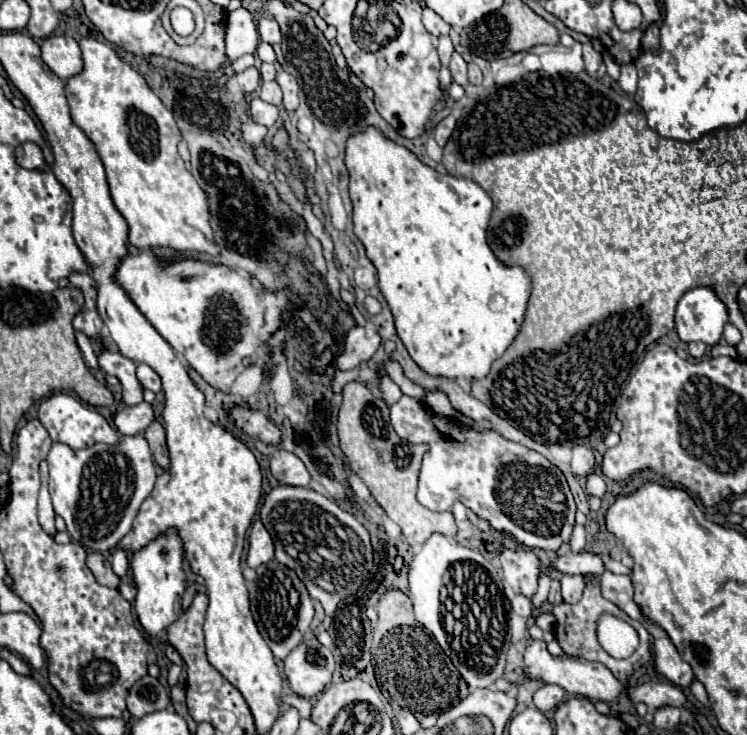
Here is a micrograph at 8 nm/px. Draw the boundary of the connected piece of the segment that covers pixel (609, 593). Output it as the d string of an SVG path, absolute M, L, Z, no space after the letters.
M607 571L607 573L601 575L601 583L599 585L601 585L603 597L609 599L609 601L613 601L631 619L637 619L637 621L643 621L643 623L653 625L643 615L643 611L639 611L639 605L633 601L633 583L631 583L631 577L629 575L615 575L615 573Z

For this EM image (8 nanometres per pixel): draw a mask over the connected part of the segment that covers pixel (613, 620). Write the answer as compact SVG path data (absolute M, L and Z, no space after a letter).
M603 613L599 617L597 639L599 639L599 645L607 653L613 653L613 651L621 653L621 651L637 649L637 631L623 619L619 619L615 615L607 615L607 613Z

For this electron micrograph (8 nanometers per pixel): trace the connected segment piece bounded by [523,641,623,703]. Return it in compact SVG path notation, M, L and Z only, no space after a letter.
M529 641L525 653L523 653L523 673L527 679L537 679L543 683L555 683L559 687L563 687L567 693L573 695L583 695L591 701L615 701L617 695L621 693L621 683L613 677L613 673L603 665L603 663L593 663L581 657L569 657L569 655L561 655L561 657L553 657L547 647L545 641Z

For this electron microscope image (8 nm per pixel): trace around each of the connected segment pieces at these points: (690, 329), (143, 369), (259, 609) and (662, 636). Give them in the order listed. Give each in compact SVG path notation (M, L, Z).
M695 287L687 291L675 313L675 329L681 341L701 341L709 347L717 345L729 323L729 311L717 297L713 287Z
M141 363L137 367L137 377L139 377L139 381L141 381L141 385L145 389L151 389L153 393L159 393L161 391L161 379L159 379L159 375L149 365L143 365Z
M275 559L269 561L267 565L257 567L257 579L247 583L247 589L257 629L263 635L269 649L273 651L275 659L283 661L303 641L303 635L309 631L309 625L315 615L313 601L301 579L295 575L295 571L291 571L289 567L281 565Z
M657 633L653 639L653 653L655 653L655 667L661 675L665 675L671 683L679 687L689 687L695 681L695 673L691 665L685 663L671 643L667 633Z

